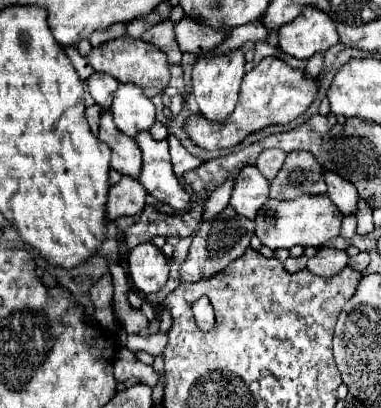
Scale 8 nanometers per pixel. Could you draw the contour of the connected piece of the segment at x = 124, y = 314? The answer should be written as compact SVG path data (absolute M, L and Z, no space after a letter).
M111 263L111 275L113 275L113 285L115 285L115 293L113 293L113 303L115 303L115 317L123 323L127 333L139 333L141 329L145 329L149 325L149 321L145 319L145 315L137 309L131 309L127 303L127 277L125 271L119 263Z

